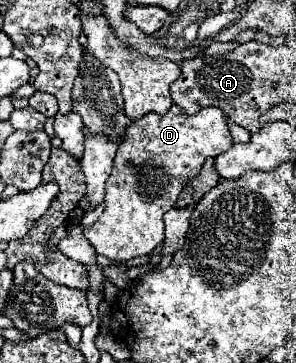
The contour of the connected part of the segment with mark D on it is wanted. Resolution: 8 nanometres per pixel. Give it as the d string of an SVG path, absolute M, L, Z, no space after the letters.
M172 105L166 115L152 113L132 121L126 129L124 141L118 145L114 167L106 181L104 213L92 227L84 229L84 237L90 241L96 253L116 261L128 261L140 255L148 255L156 245L160 245L160 241L164 241L164 213L174 207L184 185L200 173L208 157L218 157L230 147L232 137L228 129L228 115L216 107L204 107L196 115L186 115L176 105Z

